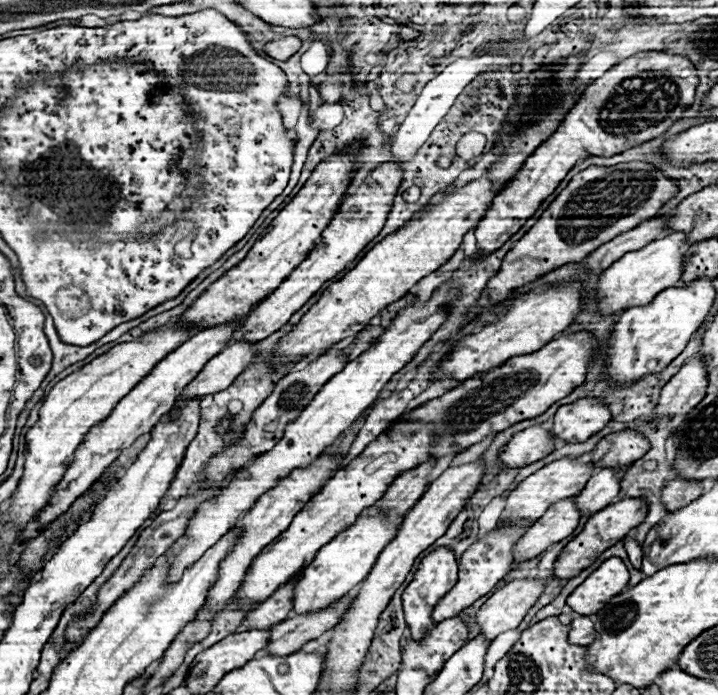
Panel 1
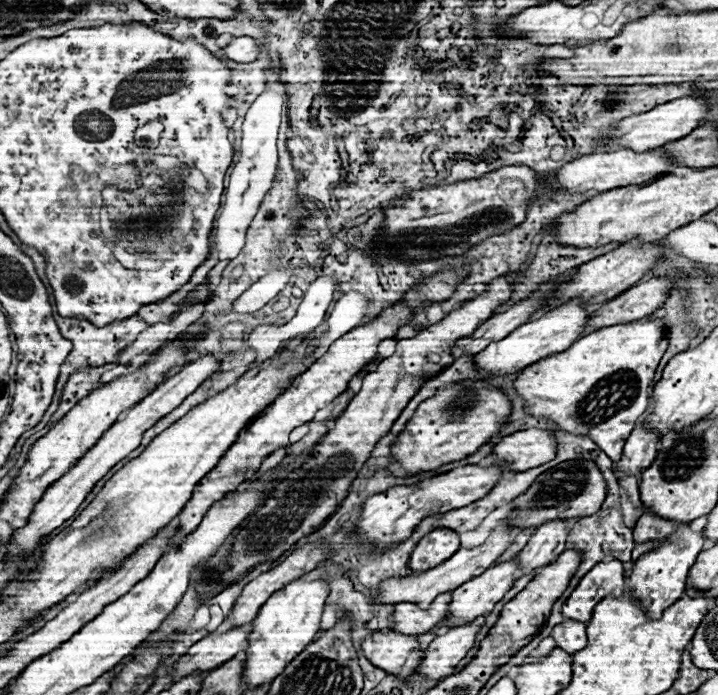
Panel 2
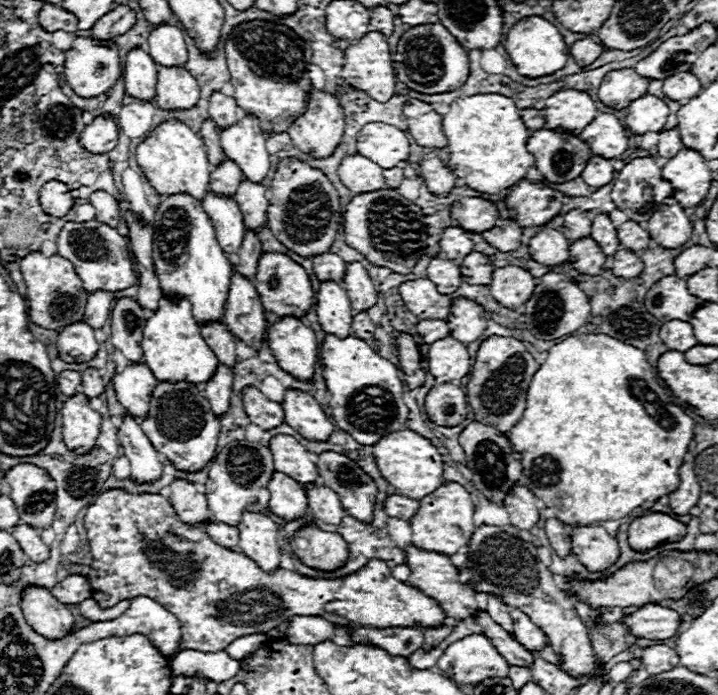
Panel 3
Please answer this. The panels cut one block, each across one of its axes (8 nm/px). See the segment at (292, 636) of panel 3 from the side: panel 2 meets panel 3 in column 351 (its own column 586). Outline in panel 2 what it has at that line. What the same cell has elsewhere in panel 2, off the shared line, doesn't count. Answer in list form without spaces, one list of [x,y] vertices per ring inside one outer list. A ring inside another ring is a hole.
[[[564,620],[562,624],[558,624],[554,628],[552,636],[556,638],[556,644],[562,646],[562,650],[566,650],[568,654],[574,654],[574,652],[582,650],[588,644],[586,624],[576,622],[576,620]]]

